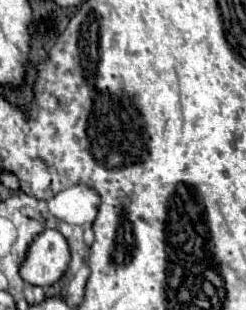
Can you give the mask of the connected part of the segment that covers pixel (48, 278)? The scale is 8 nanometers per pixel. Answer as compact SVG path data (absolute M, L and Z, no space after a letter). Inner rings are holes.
M45 230L29 246L27 258L21 264L21 278L35 286L53 286L69 266L69 248L65 236L57 230Z

